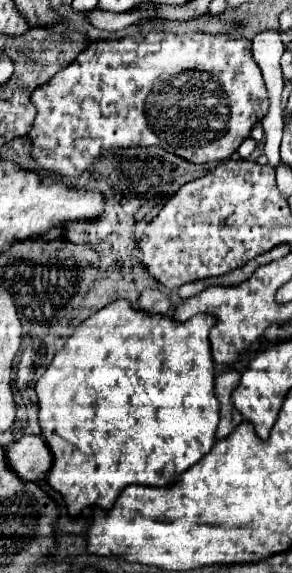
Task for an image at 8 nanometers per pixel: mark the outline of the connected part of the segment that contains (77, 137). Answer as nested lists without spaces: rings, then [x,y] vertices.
[[[190,31],[190,33],[162,33],[162,41],[158,43],[148,43],[146,39],[142,41],[134,41],[132,37],[124,37],[124,39],[98,39],[88,43],[88,47],[64,69],[60,69],[48,83],[44,83],[42,87],[36,87],[36,91],[32,93],[32,105],[36,107],[36,119],[32,125],[32,135],[28,133],[30,141],[32,141],[32,161],[54,175],[64,175],[64,177],[80,177],[86,169],[90,169],[92,165],[96,165],[102,157],[102,153],[106,151],[118,151],[118,149],[130,149],[130,147],[162,147],[168,153],[174,153],[186,161],[192,163],[208,163],[208,161],[226,161],[230,159],[240,143],[250,137],[250,129],[260,123],[260,119],[268,113],[268,91],[260,73],[258,63],[252,59],[252,41],[248,41],[246,37],[236,39],[230,33],[204,33],[204,31]]]

